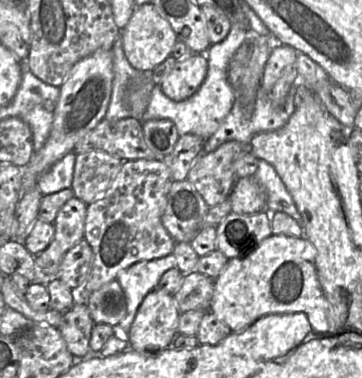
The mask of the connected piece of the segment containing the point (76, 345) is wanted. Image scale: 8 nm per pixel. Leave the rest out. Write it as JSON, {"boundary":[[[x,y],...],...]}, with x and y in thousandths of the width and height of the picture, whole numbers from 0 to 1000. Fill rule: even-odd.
{"boundary":[[[207,799],[174,828],[160,870],[202,942],[229,944],[251,929],[246,902],[260,860],[246,817],[229,799]]]}

